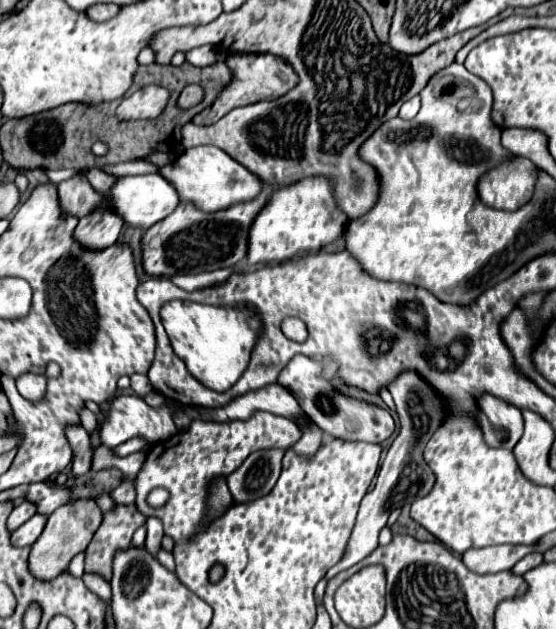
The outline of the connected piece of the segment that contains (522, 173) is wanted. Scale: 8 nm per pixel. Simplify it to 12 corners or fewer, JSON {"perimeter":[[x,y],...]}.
{"perimeter":[[511,157],[483,173],[479,199],[515,211],[535,195],[539,167]]}

